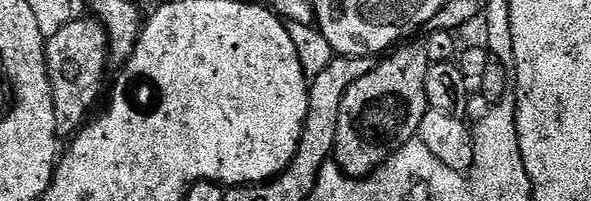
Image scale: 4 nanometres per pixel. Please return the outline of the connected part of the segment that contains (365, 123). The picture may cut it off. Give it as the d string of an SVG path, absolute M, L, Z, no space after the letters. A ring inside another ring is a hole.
M411 44L392 49L379 60L384 62L376 61L370 72L361 76L361 80L345 92L345 100L341 100L333 160L348 178L367 178L371 175L387 161L390 154L418 135L421 120L427 115L427 50L423 46L407 45Z

